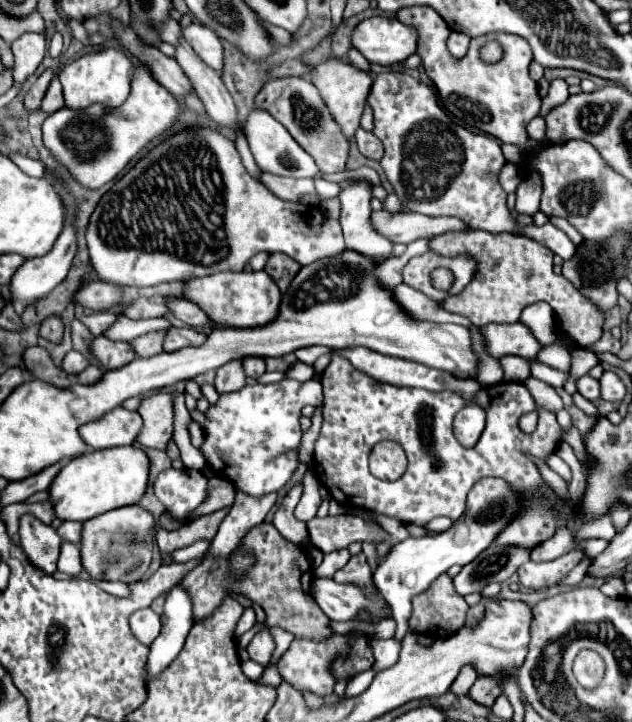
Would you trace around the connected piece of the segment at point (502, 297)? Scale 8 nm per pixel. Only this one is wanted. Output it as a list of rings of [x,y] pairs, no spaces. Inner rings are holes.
[[[467,229],[465,233],[443,233],[441,237],[435,237],[431,241],[431,249],[441,253],[441,255],[471,253],[477,259],[479,269],[477,269],[475,279],[465,287],[465,291],[461,291],[455,297],[449,297],[441,303],[443,309],[467,317],[475,327],[483,327],[487,323],[515,323],[515,321],[519,321],[523,307],[527,307],[535,301],[545,301],[553,307],[553,311],[559,317],[559,329],[557,331],[571,337],[579,347],[589,347],[601,337],[603,311],[597,309],[589,299],[585,299],[563,275],[553,273],[553,251],[547,249],[545,245],[541,245],[529,237],[521,237],[521,235],[485,233],[483,229]]]

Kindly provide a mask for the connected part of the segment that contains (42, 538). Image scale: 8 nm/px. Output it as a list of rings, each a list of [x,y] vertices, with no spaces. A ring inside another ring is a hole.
[[[21,517],[19,527],[21,547],[29,561],[43,569],[45,573],[53,575],[57,571],[57,557],[61,553],[63,539],[57,535],[57,531],[51,525],[45,525],[37,521],[35,517]]]

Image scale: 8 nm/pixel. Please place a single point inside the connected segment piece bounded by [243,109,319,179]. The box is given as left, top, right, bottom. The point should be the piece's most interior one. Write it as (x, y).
(275, 151)

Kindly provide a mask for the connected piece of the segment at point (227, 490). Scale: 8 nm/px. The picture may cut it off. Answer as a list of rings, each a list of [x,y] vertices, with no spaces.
[[[211,477],[209,479],[209,497],[193,513],[193,519],[207,515],[207,513],[213,513],[215,509],[223,509],[227,505],[233,505],[233,501],[235,501],[235,487],[223,477]]]

